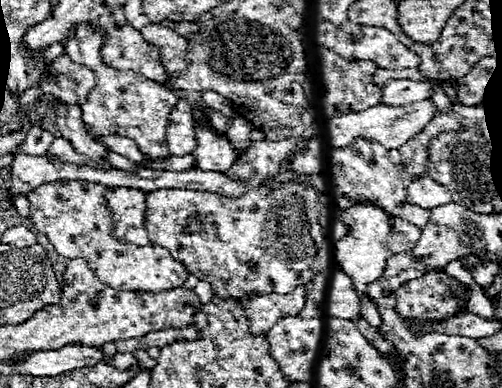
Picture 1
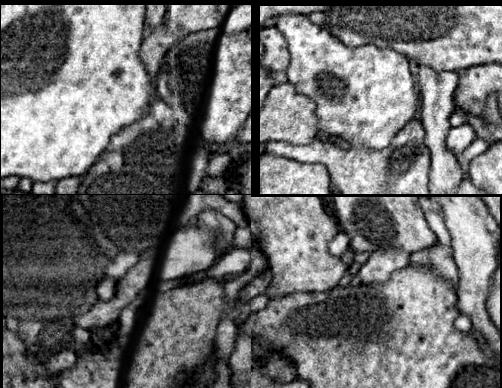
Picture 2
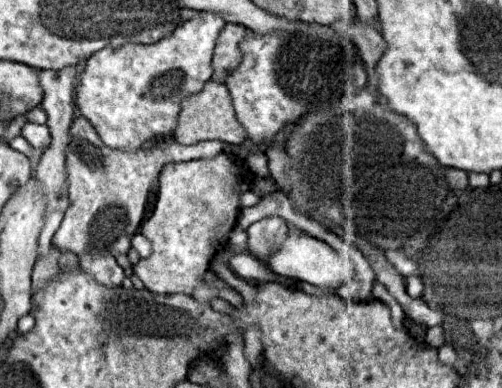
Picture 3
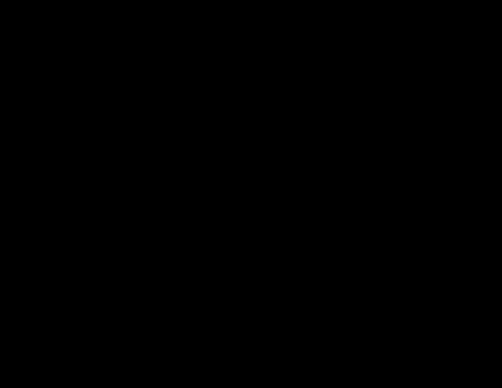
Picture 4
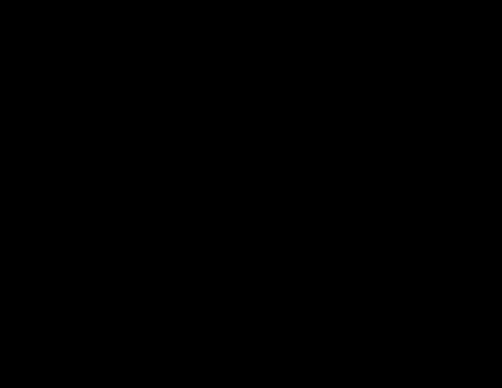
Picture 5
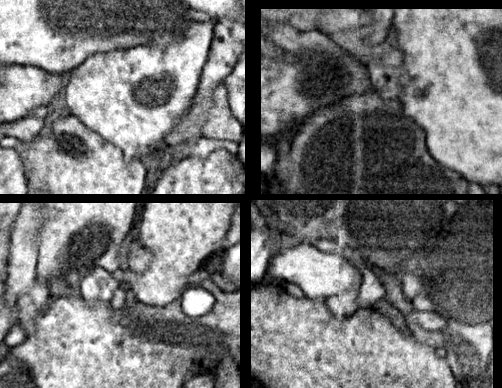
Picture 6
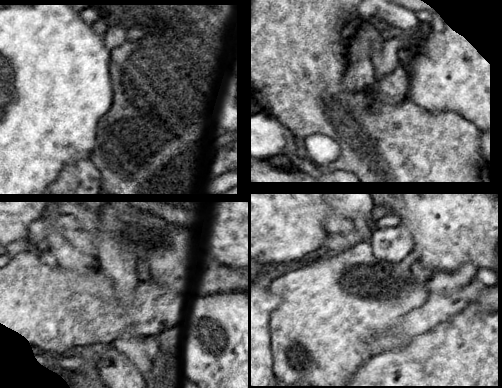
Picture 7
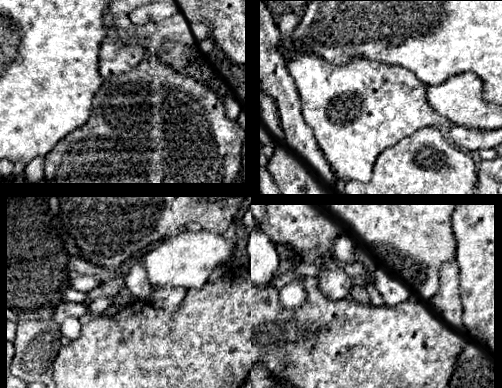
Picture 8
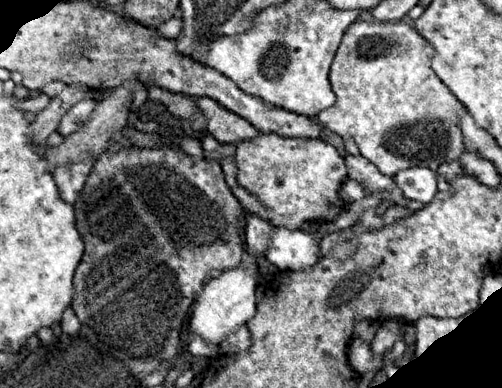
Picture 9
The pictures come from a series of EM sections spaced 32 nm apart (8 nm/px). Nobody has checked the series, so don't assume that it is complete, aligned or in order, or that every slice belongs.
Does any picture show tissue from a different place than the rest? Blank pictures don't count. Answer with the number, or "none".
1

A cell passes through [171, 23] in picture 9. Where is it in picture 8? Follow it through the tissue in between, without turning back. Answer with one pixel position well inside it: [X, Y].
[285, 25]

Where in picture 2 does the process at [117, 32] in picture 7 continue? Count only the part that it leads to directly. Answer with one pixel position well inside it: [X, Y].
[67, 187]

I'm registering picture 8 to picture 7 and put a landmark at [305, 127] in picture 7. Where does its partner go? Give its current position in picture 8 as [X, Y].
[268, 298]

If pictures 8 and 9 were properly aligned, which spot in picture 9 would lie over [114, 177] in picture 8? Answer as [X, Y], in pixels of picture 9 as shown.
[138, 280]

